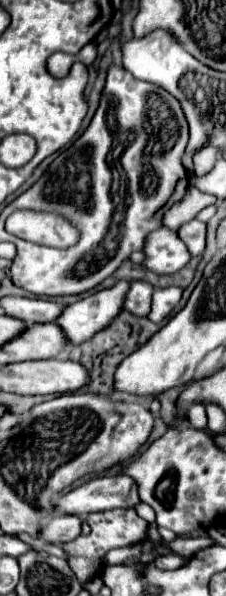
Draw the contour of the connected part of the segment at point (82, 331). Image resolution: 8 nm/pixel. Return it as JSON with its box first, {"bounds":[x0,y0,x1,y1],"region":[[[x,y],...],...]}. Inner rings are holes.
{"bounds":[56,280,130,346],"region":[[[120,280],[112,288],[94,292],[88,298],[68,306],[56,322],[66,332],[68,342],[72,346],[82,344],[100,330],[104,330],[106,326],[110,326],[112,320],[124,310],[128,288],[130,282]]]}

